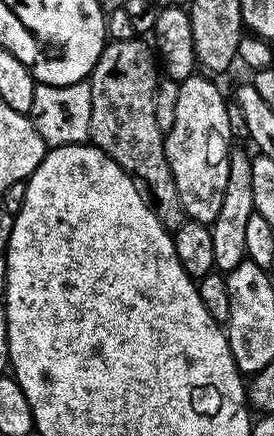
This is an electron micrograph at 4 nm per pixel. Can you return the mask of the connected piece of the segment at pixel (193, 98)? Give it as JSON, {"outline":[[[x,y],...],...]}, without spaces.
{"outline":[[[193,76],[180,83],[178,108],[174,111],[174,124],[164,136],[164,151],[185,215],[191,221],[210,224],[222,208],[222,196],[226,196],[230,138],[226,133],[228,102],[212,83],[215,81],[203,77]]]}

